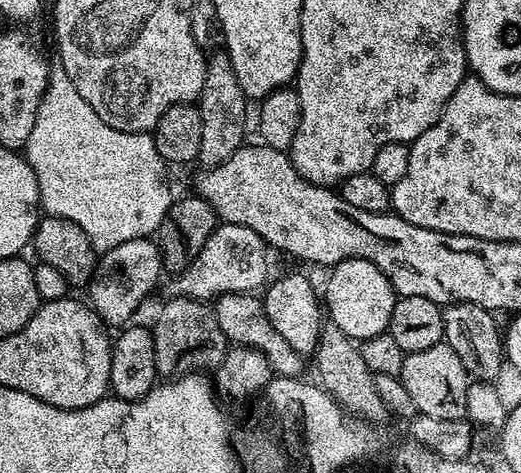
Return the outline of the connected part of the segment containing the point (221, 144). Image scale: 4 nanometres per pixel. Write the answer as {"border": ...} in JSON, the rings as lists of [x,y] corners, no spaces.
{"border":[[[220,53],[208,60],[205,65],[205,80],[201,90],[199,106],[203,117],[203,138],[199,141],[197,159],[202,168],[208,169],[227,161],[246,142],[245,139],[245,103],[247,97],[235,77],[228,54]]]}

